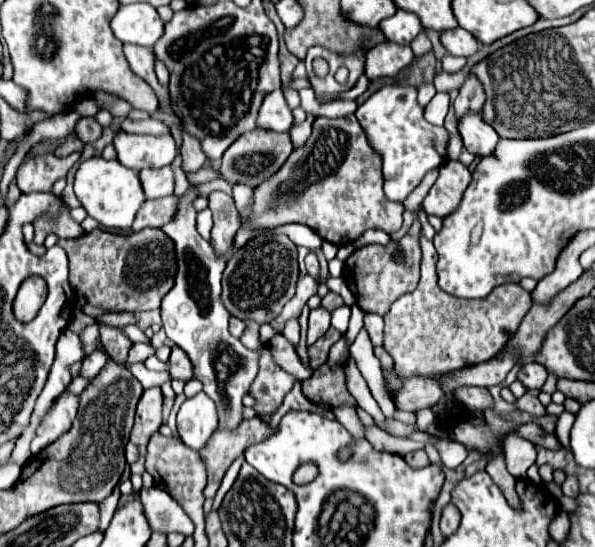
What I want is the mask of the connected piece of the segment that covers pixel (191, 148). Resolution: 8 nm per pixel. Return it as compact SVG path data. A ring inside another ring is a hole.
M183 132L183 146L181 146L181 154L183 154L183 172L185 174L193 174L197 170L201 170L207 162L207 156L201 152L199 140L193 140L193 136L187 136Z

